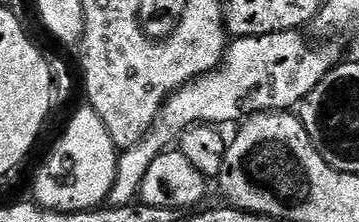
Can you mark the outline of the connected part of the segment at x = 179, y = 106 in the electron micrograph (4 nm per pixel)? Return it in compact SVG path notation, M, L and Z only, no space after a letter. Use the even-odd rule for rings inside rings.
M300 31L276 32L262 36L239 36L225 50L225 57L216 72L184 84L166 100L151 131L135 146L124 149L117 158L115 186L108 203L112 206L132 204L138 199L143 178L151 162L170 147L188 128L222 126L253 116L257 112L293 110L323 82L325 75L338 63L333 48L312 48Z

